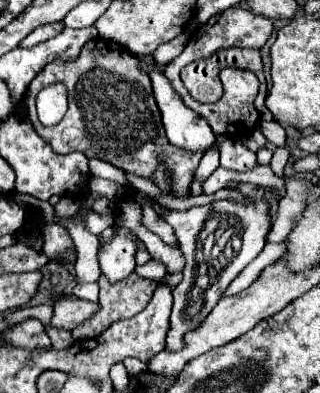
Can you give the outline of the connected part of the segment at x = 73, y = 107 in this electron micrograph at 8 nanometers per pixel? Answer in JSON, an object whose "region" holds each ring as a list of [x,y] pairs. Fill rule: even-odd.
{"region":[[[102,37],[88,41],[82,47],[76,63],[50,63],[44,67],[44,71],[30,83],[24,95],[24,103],[36,133],[46,143],[50,143],[54,151],[82,151],[88,157],[108,161],[110,165],[144,179],[148,179],[148,175],[152,175],[152,167],[156,167],[156,155],[164,151],[164,155],[168,155],[168,167],[172,167],[172,175],[176,175],[176,183],[172,183],[172,193],[176,197],[186,197],[194,169],[206,153],[184,151],[168,143],[160,111],[152,95],[150,79],[148,73],[142,71],[140,59],[118,43],[108,43]],[[56,81],[62,81],[68,87],[68,113],[58,125],[44,127],[38,121],[34,99],[42,87]]]}

